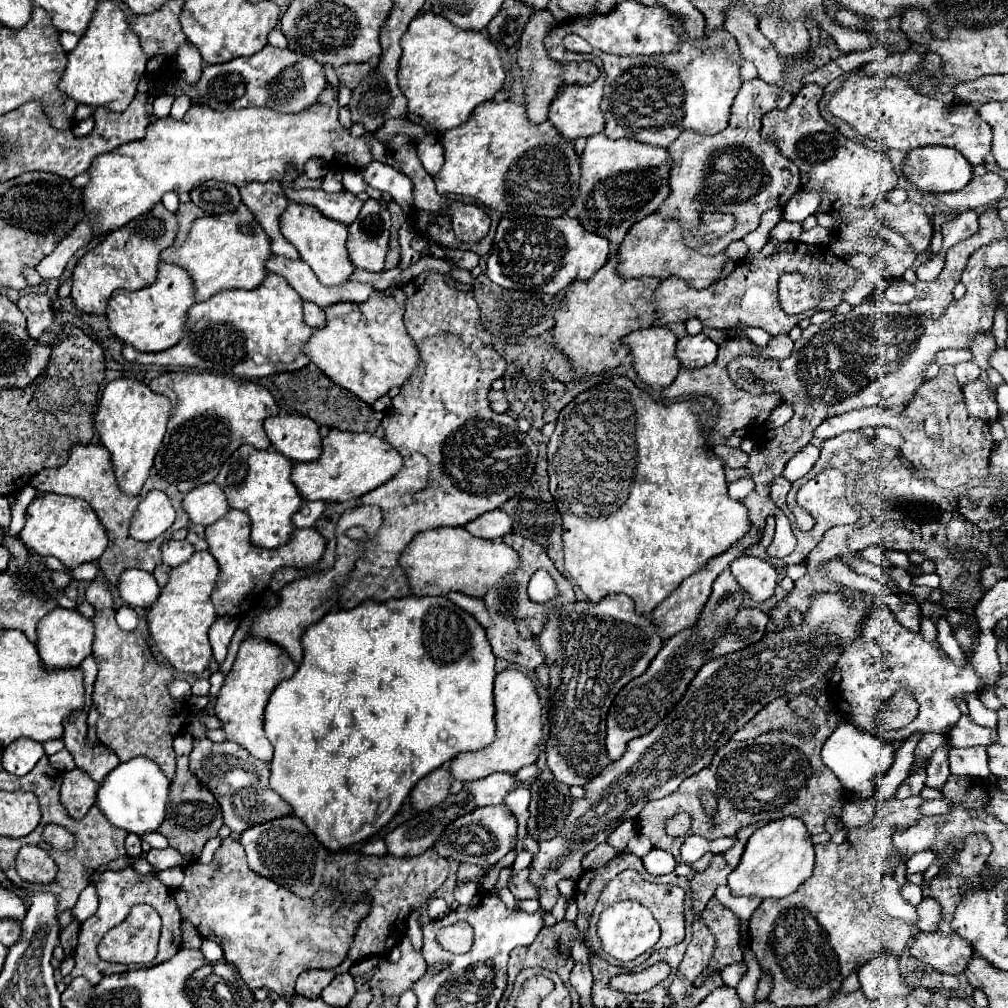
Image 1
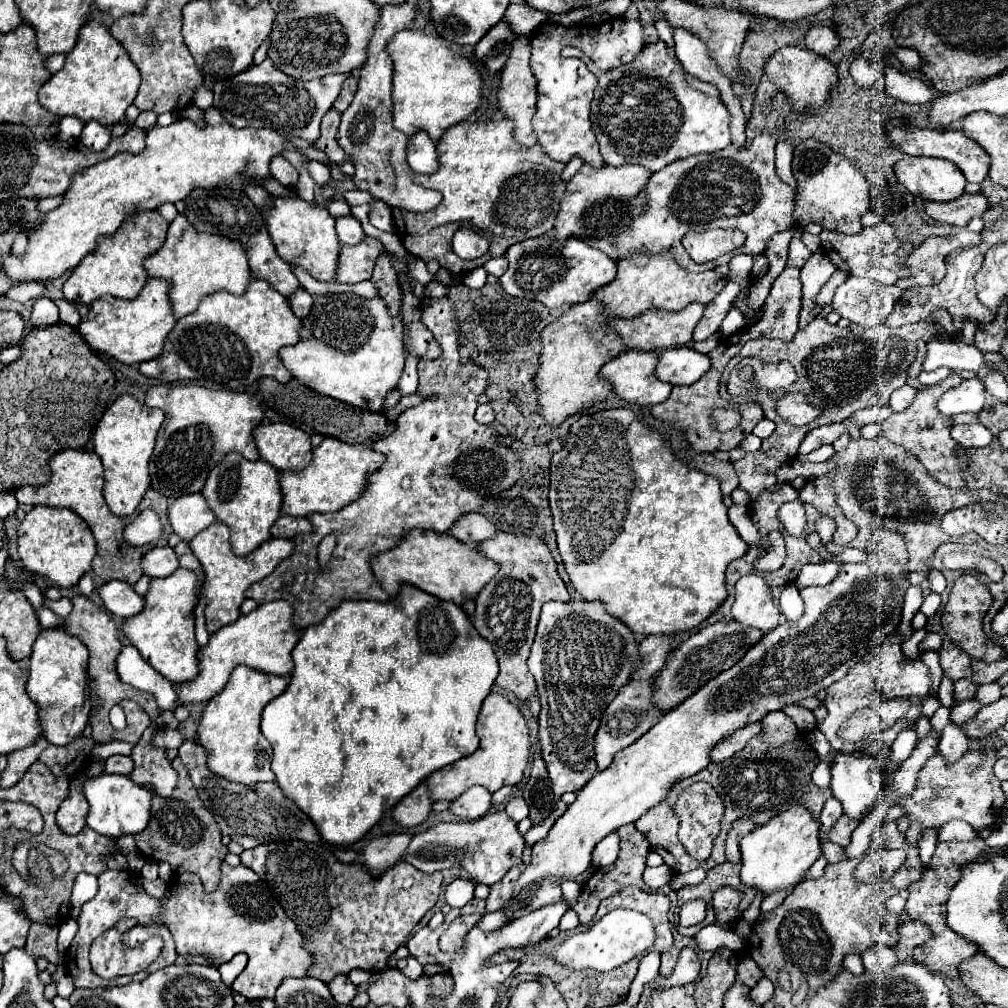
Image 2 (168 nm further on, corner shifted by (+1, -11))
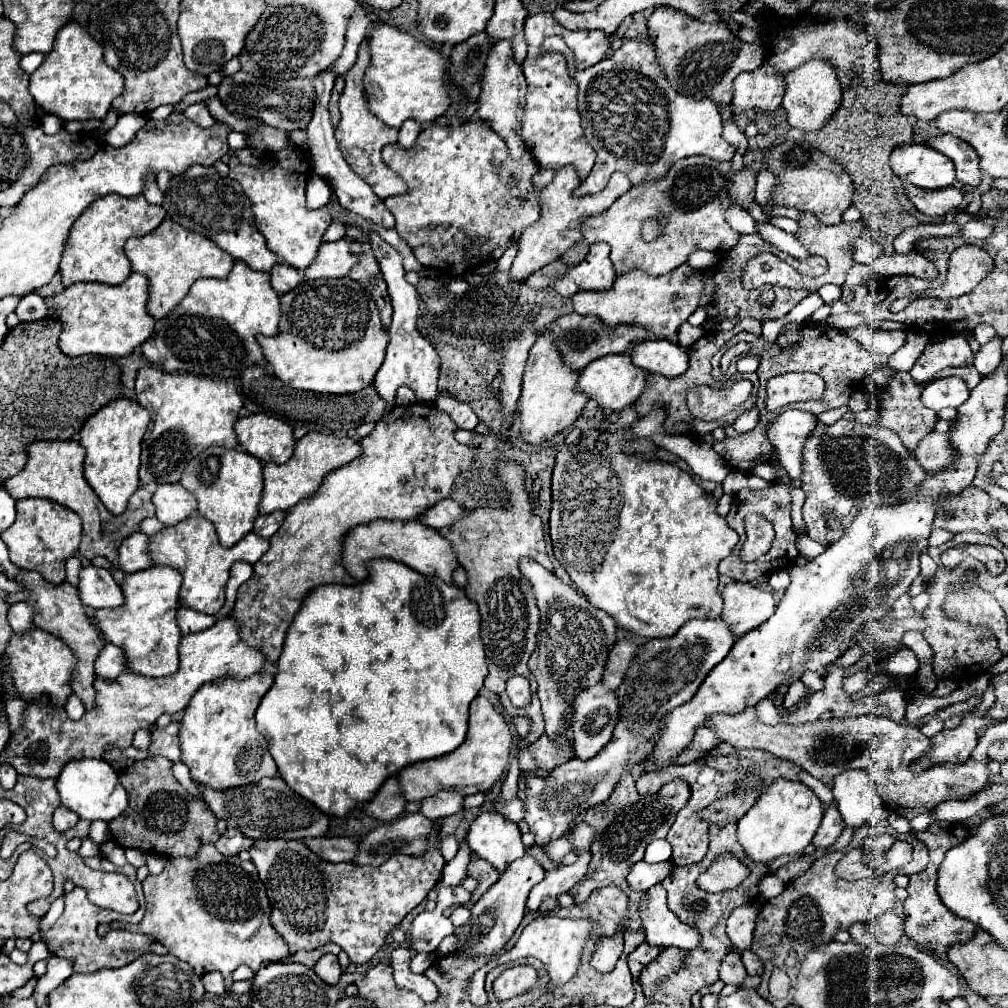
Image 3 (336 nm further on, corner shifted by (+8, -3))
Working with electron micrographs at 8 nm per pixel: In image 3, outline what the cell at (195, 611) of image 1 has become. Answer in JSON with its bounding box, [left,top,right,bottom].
[94,567,182,677]

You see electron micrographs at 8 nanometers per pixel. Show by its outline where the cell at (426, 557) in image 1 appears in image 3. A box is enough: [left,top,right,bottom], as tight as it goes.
[342,519,458,583]

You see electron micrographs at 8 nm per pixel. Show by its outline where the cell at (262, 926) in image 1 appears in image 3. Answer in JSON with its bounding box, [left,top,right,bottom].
[97,845,290,979]

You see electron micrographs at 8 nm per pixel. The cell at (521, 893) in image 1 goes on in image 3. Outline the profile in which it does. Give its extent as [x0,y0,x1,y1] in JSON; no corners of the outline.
[466,853,500,909]

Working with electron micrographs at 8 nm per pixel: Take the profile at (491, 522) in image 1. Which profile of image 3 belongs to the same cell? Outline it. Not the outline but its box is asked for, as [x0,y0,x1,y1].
[418,499,462,529]

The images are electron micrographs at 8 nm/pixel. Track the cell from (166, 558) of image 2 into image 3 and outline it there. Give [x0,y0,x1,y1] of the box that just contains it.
[118,533,152,573]

